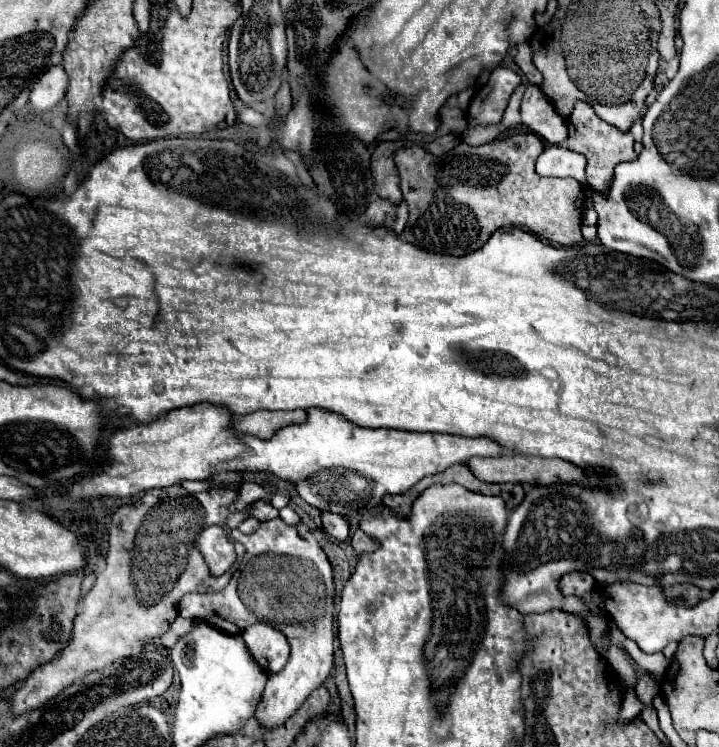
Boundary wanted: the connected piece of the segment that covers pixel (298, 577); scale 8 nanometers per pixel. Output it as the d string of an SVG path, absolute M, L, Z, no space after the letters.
M274 518L260 524L260 530L254 534L242 534L240 530L232 530L232 538L242 542L246 548L246 556L242 560L240 570L234 572L228 586L214 594L186 594L178 606L178 614L190 620L206 620L206 624L226 632L226 634L240 634L246 626L256 622L266 622L276 630L286 634L290 644L290 656L286 666L278 674L268 676L268 684L258 704L256 718L266 726L266 730L274 730L274 726L282 726L290 714L302 706L302 702L324 684L334 668L334 582L332 582L332 566L310 534L306 524L288 526L282 518Z

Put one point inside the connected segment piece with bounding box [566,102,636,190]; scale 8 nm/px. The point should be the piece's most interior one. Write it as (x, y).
(604, 146)

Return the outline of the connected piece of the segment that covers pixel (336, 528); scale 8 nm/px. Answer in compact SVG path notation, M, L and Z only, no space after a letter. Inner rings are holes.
M328 512L322 514L322 528L324 528L324 532L328 532L330 536L334 536L338 540L346 540L350 534L348 520L338 514L328 514Z

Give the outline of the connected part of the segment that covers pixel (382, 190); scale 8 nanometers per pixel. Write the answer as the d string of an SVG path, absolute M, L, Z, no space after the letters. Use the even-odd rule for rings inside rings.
M392 142L376 146L370 166L372 166L378 196L392 200L394 204L400 202L402 192L400 192L400 186L398 186L398 170L396 170L394 156L392 156Z

